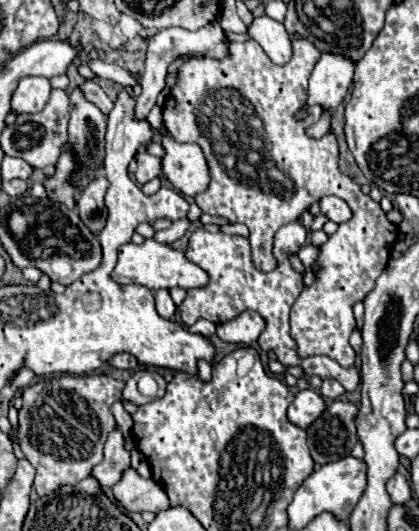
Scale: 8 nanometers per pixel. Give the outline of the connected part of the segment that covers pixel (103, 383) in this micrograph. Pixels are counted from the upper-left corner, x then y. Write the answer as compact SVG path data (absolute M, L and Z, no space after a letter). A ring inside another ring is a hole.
M95 373L83 377L53 377L23 389L19 445L27 461L37 469L33 487L39 497L55 493L61 485L77 485L103 459L107 435L117 427L109 409L121 399L123 387L123 381Z

